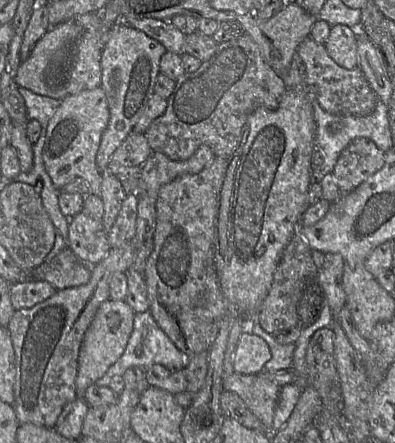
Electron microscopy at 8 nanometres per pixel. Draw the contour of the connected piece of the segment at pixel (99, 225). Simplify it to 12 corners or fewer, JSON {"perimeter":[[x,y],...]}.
{"perimeter":[[69,219],[69,248],[91,267],[111,249],[102,220]]}

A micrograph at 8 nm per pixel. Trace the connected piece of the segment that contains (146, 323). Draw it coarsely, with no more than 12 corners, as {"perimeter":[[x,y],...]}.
{"perimeter":[[135,313],[122,356],[97,380],[107,386],[132,367],[185,369],[186,357],[154,320]]}

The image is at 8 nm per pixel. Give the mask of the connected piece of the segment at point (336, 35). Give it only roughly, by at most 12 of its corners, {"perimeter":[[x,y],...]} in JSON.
{"perimeter":[[331,26],[325,48],[339,66],[358,67],[357,35]]}

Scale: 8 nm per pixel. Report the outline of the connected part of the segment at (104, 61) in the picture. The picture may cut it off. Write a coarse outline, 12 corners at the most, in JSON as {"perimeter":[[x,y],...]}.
{"perimeter":[[127,23],[110,30],[100,86],[110,118],[100,171],[155,93],[163,44]]}

